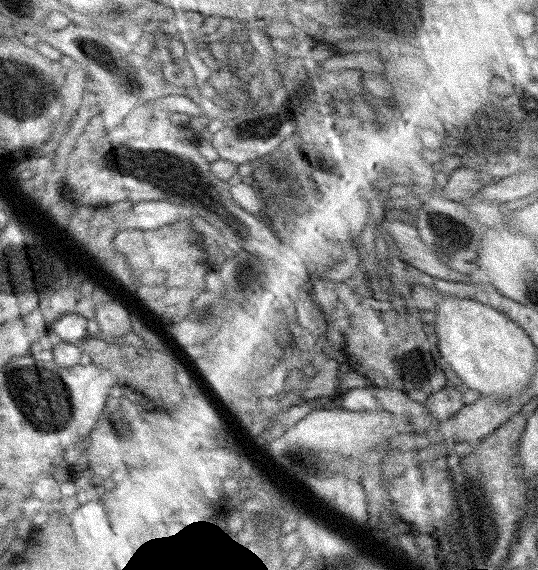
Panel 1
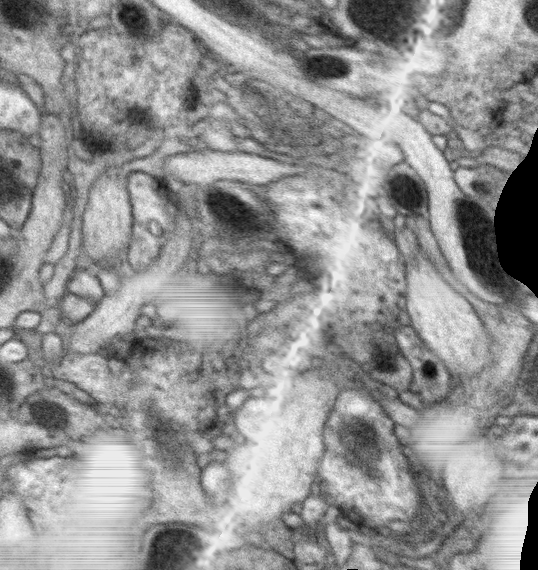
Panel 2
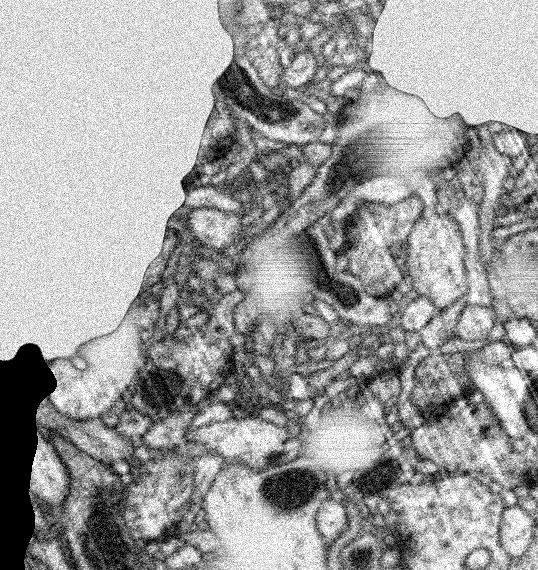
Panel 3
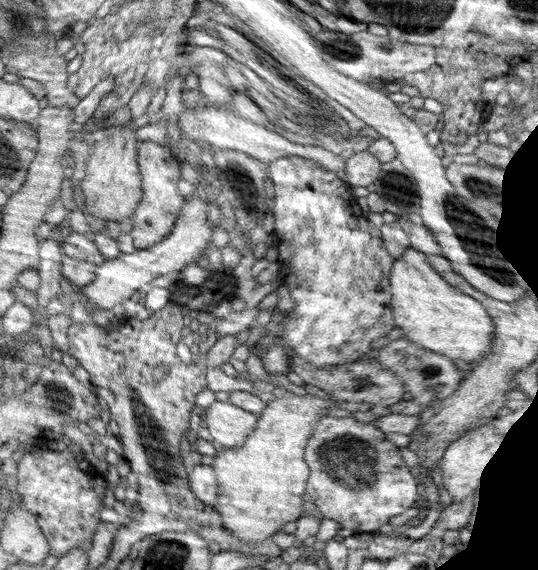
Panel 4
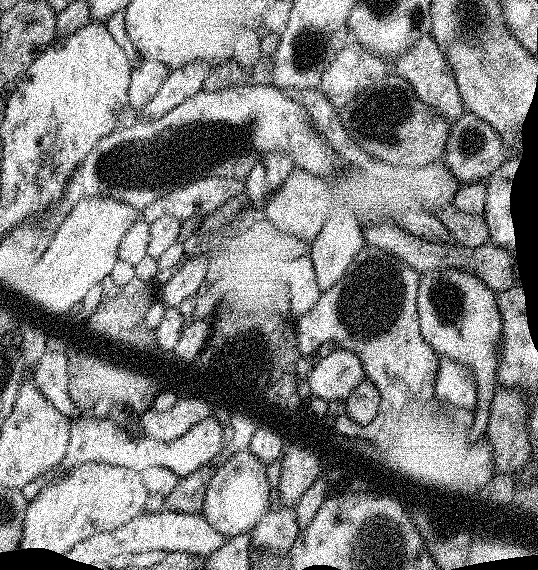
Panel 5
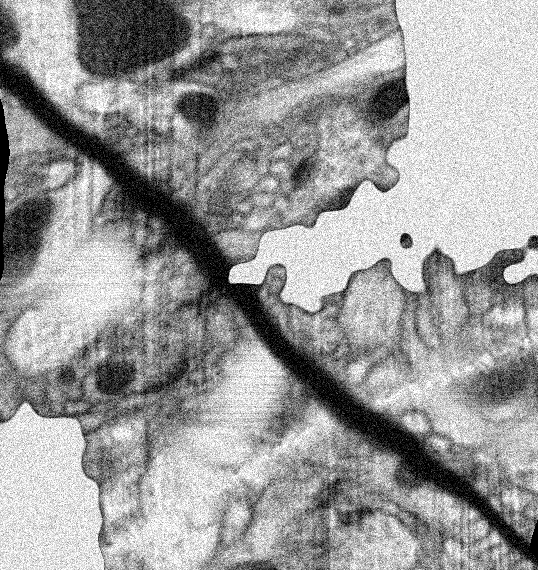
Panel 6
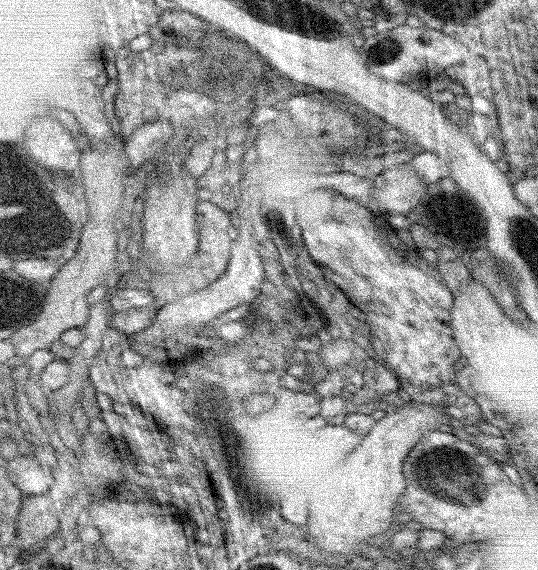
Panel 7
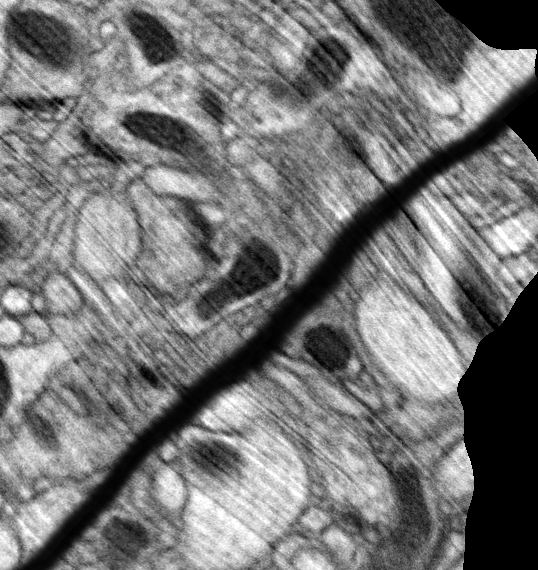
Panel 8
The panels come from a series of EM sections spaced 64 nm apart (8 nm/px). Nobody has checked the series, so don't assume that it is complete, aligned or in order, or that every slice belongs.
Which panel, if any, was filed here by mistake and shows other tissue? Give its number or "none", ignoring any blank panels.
5

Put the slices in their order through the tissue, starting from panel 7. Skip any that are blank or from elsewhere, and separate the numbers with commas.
7, 4, 2, 6, 8, 3, 1

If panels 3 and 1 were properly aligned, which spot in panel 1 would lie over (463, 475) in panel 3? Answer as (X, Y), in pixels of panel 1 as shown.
(140, 470)

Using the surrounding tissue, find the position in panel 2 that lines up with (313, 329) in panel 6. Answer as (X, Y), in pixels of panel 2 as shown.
(154, 250)

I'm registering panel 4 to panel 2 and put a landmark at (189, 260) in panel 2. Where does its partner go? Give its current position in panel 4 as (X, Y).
(195, 252)

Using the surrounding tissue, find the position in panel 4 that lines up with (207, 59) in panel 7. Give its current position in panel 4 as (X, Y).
(151, 0)

